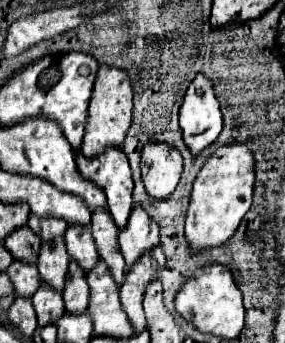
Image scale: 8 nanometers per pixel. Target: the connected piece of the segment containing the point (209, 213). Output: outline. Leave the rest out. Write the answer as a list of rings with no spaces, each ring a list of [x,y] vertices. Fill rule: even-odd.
[[[237,144],[217,150],[201,168],[193,184],[191,202],[185,218],[185,238],[193,254],[203,252],[207,248],[223,246],[235,234],[241,218],[247,214],[251,206],[251,194],[255,182],[253,166],[255,166],[253,154],[245,146]]]

